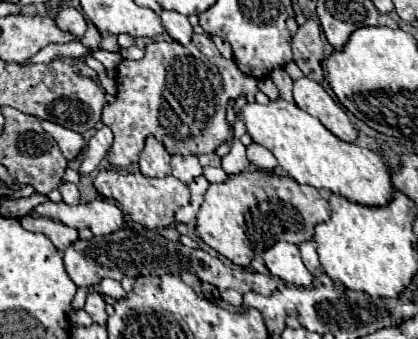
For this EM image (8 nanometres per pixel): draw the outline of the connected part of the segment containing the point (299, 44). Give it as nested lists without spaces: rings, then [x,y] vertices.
[[[307,18],[303,26],[299,26],[293,36],[293,62],[301,68],[301,72],[315,82],[323,82],[323,42],[319,26]]]

